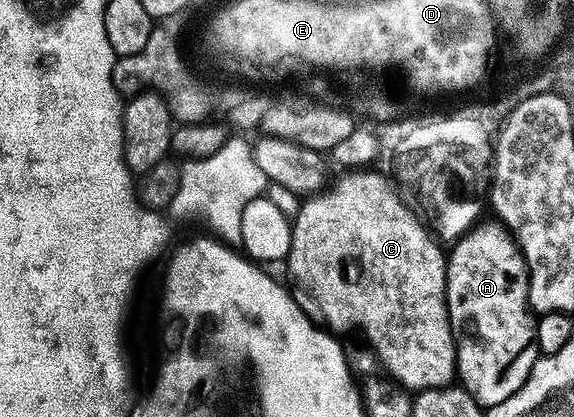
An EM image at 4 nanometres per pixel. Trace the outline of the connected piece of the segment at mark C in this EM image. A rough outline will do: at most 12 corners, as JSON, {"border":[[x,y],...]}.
{"border":[[379,172],[309,196],[286,266],[409,391],[456,376],[441,242]]}

